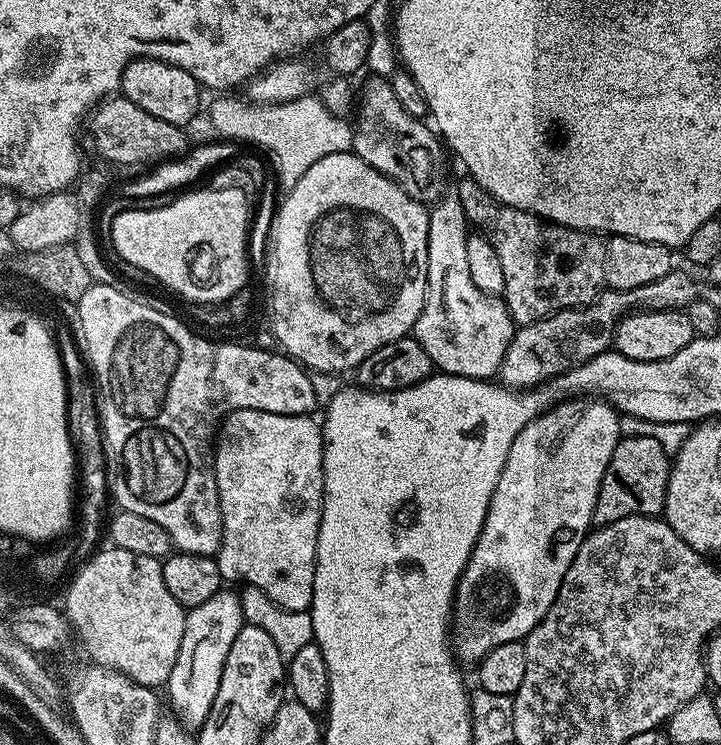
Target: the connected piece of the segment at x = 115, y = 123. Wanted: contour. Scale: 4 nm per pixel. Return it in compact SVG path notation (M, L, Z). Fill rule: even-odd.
M119 94L109 96L92 109L86 120L86 128L92 131L92 144L102 159L109 160L112 164L129 164L136 168L132 170L144 170L166 160L175 160L190 147L184 128L162 122L162 118L146 114L146 110L138 110L134 102Z

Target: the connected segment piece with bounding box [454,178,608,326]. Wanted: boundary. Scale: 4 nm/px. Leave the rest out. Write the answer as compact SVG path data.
M470 178L455 185L469 225L479 231L494 246L506 274L502 299L517 325L532 324L562 308L582 308L592 303L605 287L608 245L597 233L579 232L577 228L563 228L550 224L539 216L499 204L486 204L486 190Z

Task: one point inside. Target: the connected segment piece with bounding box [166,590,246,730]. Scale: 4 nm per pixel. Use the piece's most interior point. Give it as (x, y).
(209, 630)

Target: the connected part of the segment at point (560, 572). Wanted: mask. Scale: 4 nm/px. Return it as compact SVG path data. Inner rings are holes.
M577 398L566 400L562 404L556 404L550 411L543 412L541 416L531 420L520 431L518 438L514 438L514 446L510 446L510 454L506 454L506 466L502 466L502 478L498 478L498 486L494 486L494 498L490 498L490 510L486 514L482 534L468 559L466 570L460 576L460 581L456 587L456 598L452 605L450 643L457 657L465 665L467 665L466 663L475 665L483 660L486 654L490 654L490 650L494 650L494 646L498 646L502 642L523 641L525 636L532 633L539 620L544 619L544 615L550 610L550 606L562 586L562 578L566 578L566 570L570 570L570 562L574 562L584 537L588 535L593 527L592 511L598 502L600 483L606 474L606 466L610 466L614 446L618 446L621 438L620 416L608 401L599 398Z

